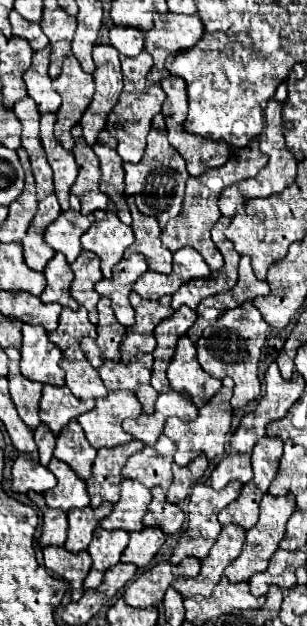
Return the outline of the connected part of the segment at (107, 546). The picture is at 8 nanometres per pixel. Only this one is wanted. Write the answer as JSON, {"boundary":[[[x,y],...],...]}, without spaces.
{"boundary":[[[97,527],[97,531],[93,533],[93,541],[87,549],[93,559],[93,565],[89,575],[85,577],[85,589],[95,589],[103,581],[103,573],[115,563],[119,563],[119,557],[127,547],[127,541],[127,531],[105,531],[103,527]]]}

